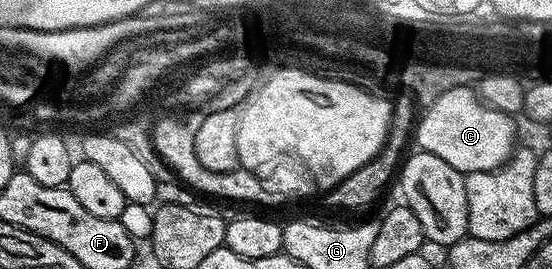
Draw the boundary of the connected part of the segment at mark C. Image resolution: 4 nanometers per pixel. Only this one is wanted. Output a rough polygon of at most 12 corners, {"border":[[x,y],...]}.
{"border":[[469,84],[429,104],[417,148],[459,172],[493,171],[517,120]]}

